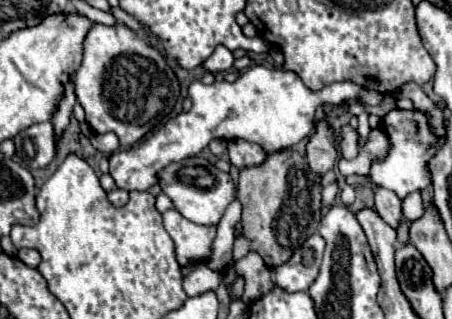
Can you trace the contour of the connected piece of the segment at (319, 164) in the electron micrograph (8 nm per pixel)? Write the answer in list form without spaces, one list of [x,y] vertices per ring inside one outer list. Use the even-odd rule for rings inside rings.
[[[321,120],[317,124],[315,136],[307,144],[307,162],[309,162],[309,168],[317,176],[323,176],[325,172],[329,172],[333,168],[335,160],[337,160],[335,138],[333,138],[327,122]]]

